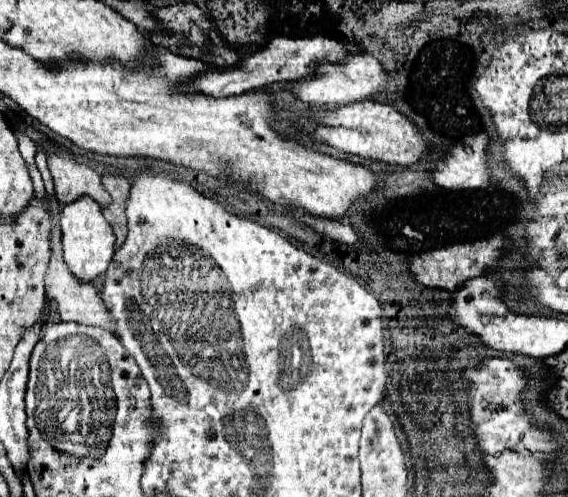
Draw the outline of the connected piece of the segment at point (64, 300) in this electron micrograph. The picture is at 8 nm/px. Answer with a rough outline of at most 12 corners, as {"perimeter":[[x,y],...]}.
{"perimeter":[[45,194],[51,260],[45,294],[63,322],[117,334],[95,284],[77,282],[61,254],[63,202]]}

